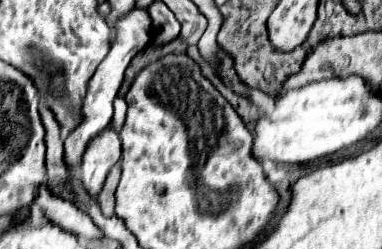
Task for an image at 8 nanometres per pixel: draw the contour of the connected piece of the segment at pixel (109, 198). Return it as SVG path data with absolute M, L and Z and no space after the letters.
M117 163L117 165L111 169L111 175L107 177L103 191L99 193L99 207L101 207L101 211L103 211L105 217L115 215L115 211L113 211L113 209L115 209L115 187L117 187L117 183L119 183L119 173L121 173L121 165Z

